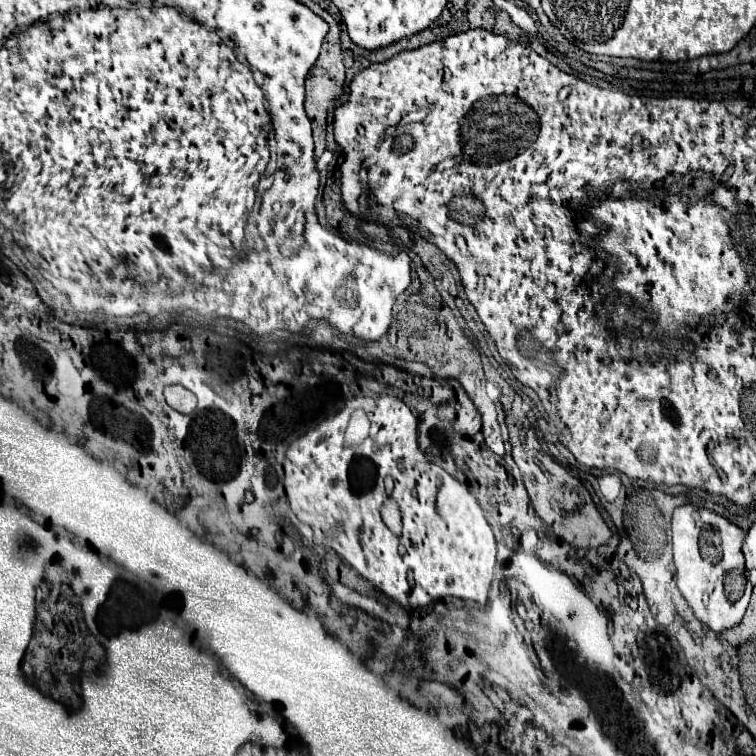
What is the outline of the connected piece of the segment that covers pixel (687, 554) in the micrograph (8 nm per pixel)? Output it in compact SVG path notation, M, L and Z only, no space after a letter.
M682 505L672 515L672 553L678 589L698 621L714 633L736 627L750 603L752 583L744 569L744 533L728 519L698 505Z

